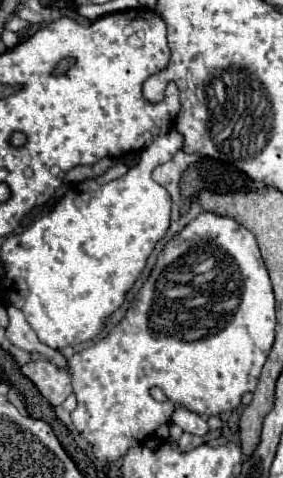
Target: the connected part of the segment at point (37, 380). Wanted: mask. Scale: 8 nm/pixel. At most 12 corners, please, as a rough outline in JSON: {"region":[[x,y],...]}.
{"region":[[48,360],[22,366],[52,406],[72,394],[68,372]]}

